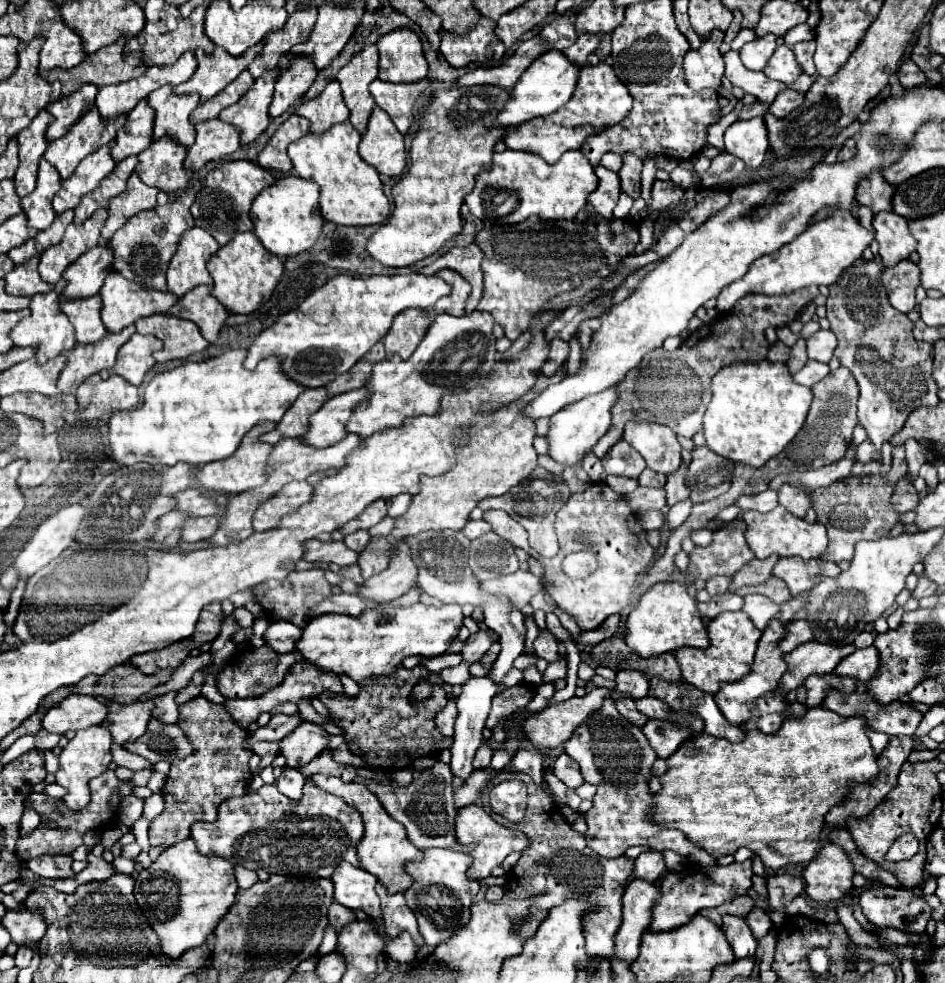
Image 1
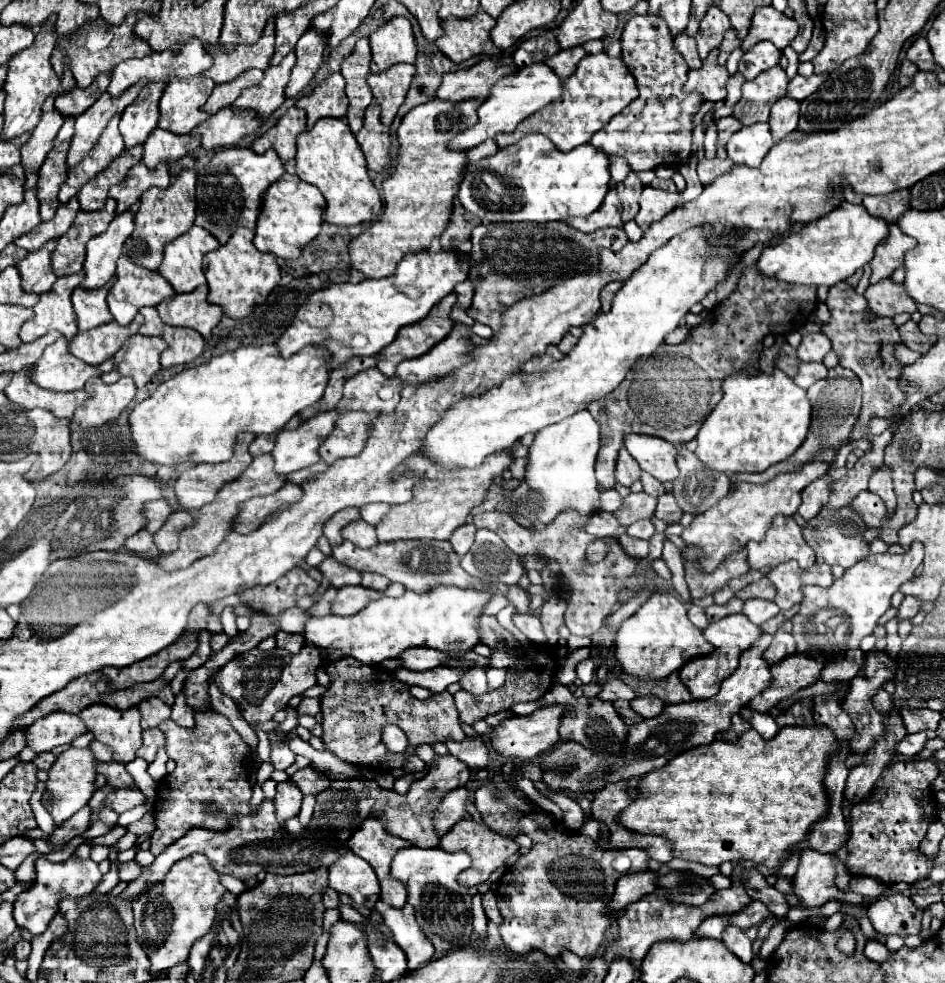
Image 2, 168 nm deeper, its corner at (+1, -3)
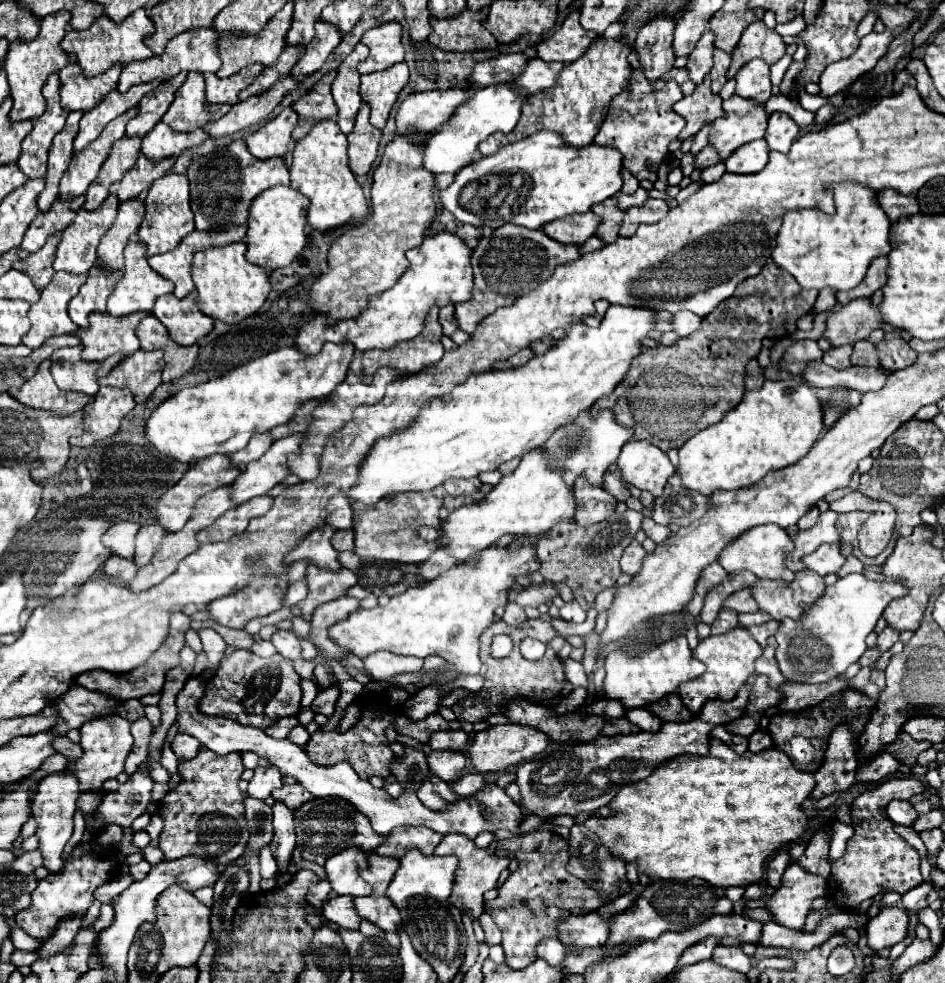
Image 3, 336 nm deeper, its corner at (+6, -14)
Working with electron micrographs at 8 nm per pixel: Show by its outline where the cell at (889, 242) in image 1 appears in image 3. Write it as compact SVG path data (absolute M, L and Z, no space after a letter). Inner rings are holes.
M880 256L880 258L872 260L862 284L858 284L856 288L852 288L848 292L838 292L838 302L848 304L856 298L870 298L876 290L884 288L886 282L888 282L888 260L886 260L886 256Z

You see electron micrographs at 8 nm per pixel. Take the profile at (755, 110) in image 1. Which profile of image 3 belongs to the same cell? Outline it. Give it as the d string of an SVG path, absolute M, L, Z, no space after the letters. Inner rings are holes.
M710 144L704 146L702 152L696 154L696 168L708 168L708 166L720 162L720 158L718 158L716 154L718 154L718 152L716 152L714 146L710 146Z

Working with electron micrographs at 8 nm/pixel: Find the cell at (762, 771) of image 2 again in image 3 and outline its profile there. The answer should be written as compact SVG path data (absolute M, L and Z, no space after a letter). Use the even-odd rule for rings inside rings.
M712 738L708 756L676 756L652 772L644 784L640 780L628 786L624 786L616 800L612 800L610 810L614 814L610 818L590 816L584 822L594 834L598 834L602 844L614 856L626 862L636 862L638 870L648 876L656 876L660 880L686 880L696 876L726 888L762 882L766 858L782 846L802 838L808 828L808 816L802 802L814 790L814 776L810 772L796 770L792 760L776 746L758 754L736 754L732 746Z

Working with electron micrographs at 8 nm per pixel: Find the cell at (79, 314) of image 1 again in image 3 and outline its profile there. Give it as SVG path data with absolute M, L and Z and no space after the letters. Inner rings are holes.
M94 266L88 272L86 284L82 284L80 292L70 300L68 314L78 328L88 330L88 316L92 312L106 312L106 302L114 290L114 286L124 278L124 270L120 272L104 272Z

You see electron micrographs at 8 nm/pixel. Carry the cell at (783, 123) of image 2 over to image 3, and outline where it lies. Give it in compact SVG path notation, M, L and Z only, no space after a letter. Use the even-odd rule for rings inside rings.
M774 112L768 120L768 130L766 130L766 142L770 150L776 152L788 152L790 144L798 138L800 130L796 126L796 122L782 112Z

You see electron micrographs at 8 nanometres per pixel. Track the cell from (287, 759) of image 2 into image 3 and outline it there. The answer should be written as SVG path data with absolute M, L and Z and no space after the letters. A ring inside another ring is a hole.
M258 766L254 770L254 778L248 784L248 796L264 800L272 794L272 790L282 786L282 774L276 766Z

